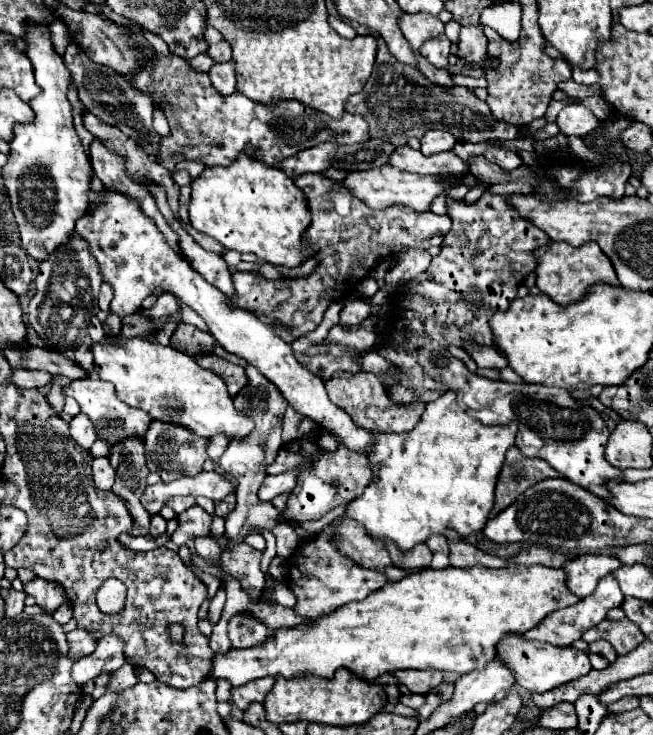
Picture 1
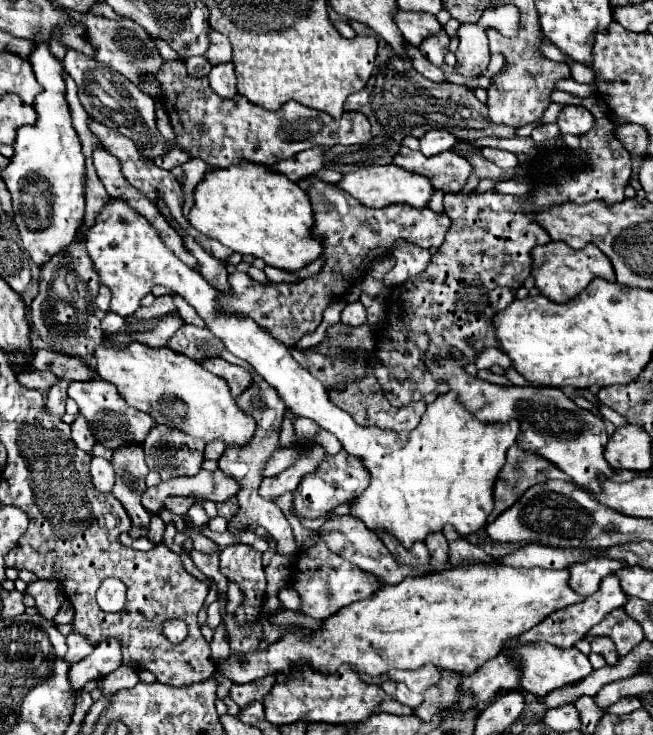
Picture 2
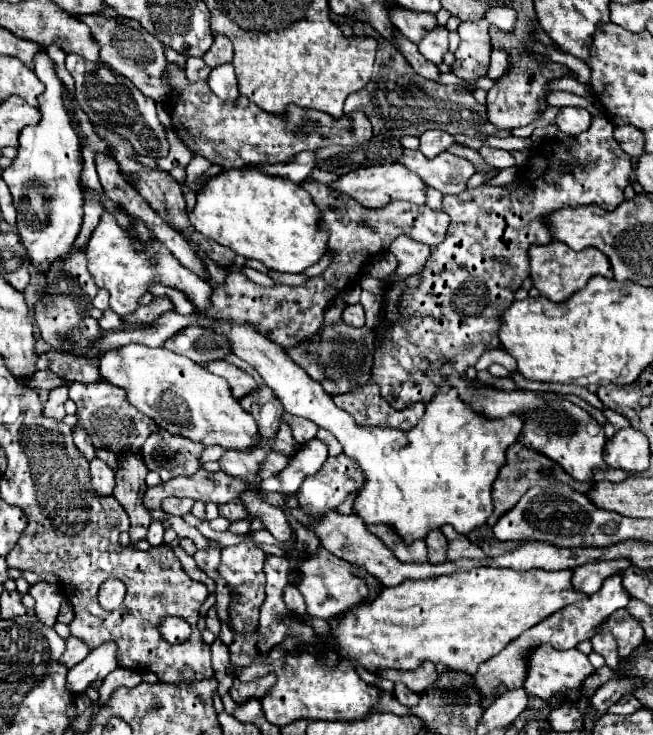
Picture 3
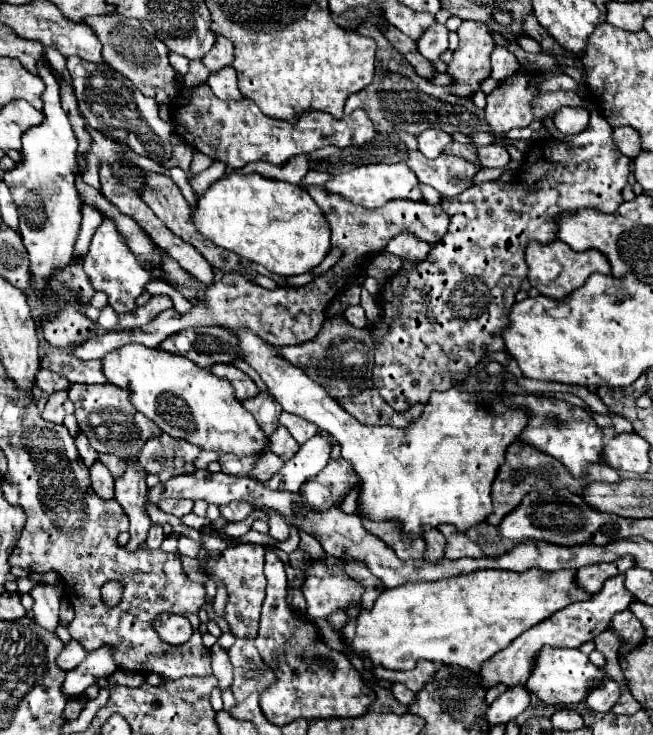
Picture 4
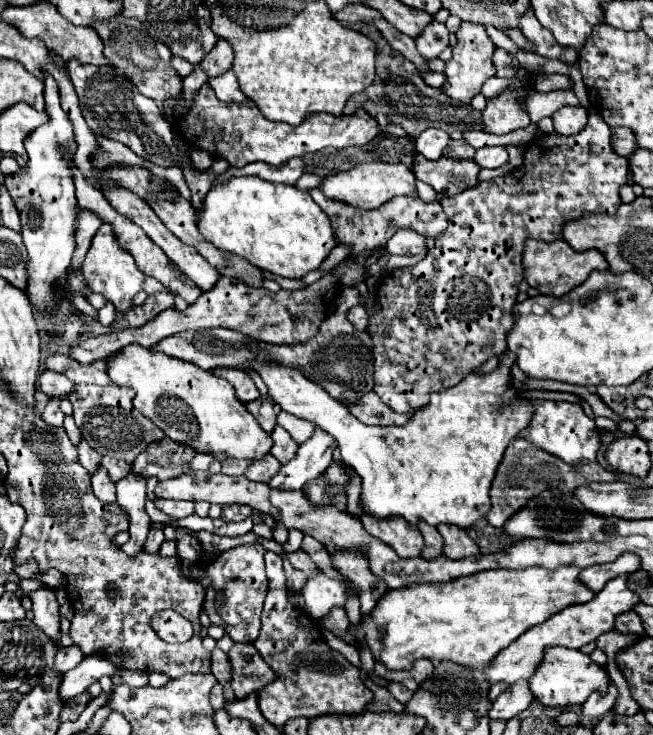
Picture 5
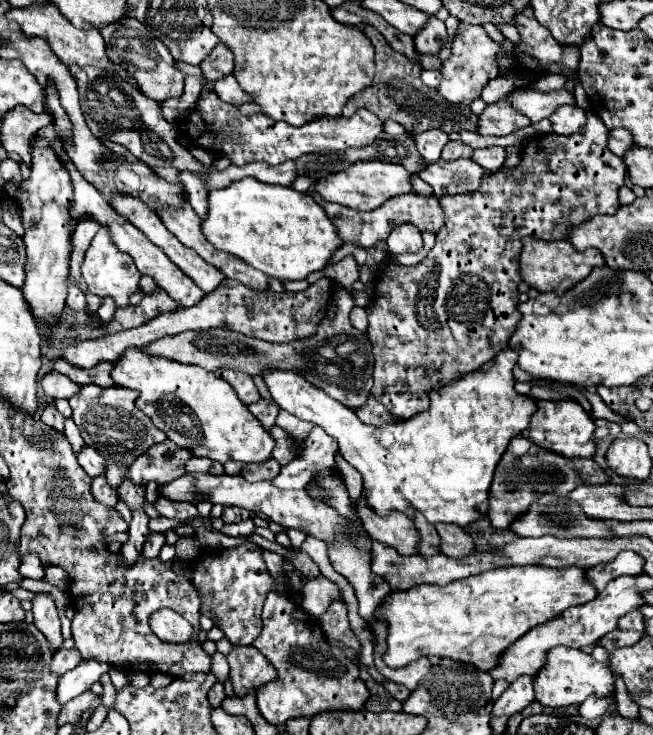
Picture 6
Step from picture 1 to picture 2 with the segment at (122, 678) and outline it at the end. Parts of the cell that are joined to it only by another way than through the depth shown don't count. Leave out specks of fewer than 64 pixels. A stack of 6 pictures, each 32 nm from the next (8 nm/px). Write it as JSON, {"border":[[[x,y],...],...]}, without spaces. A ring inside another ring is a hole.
{"border":[[[120,666],[120,668],[116,668],[116,672],[110,672],[104,678],[102,696],[110,696],[112,692],[116,692],[116,688],[132,688],[138,682],[140,682],[138,672],[132,666]]]}

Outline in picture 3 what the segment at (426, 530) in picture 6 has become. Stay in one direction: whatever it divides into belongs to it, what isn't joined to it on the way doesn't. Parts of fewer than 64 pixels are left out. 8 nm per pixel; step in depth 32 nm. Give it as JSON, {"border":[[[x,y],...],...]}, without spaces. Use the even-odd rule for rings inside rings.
{"border":[[[432,530],[428,532],[428,536],[424,538],[426,546],[428,546],[428,562],[430,564],[440,564],[446,560],[446,538],[440,530]]]}

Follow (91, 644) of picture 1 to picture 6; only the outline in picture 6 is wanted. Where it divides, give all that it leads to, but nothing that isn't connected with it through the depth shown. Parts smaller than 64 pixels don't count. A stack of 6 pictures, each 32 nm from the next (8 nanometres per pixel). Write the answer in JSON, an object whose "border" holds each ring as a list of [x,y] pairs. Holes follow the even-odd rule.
{"border":[[[62,648],[60,652],[56,652],[56,654],[52,656],[52,664],[50,664],[52,674],[62,676],[62,674],[66,674],[68,670],[76,668],[76,666],[80,664],[80,660],[82,660],[82,658],[80,658],[80,652],[76,652],[76,648],[74,648],[74,650]]]}

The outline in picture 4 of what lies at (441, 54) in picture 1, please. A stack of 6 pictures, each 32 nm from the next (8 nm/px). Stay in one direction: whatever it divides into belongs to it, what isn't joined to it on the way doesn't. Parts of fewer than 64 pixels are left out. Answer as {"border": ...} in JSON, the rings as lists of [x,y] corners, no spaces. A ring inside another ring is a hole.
{"border":[[[436,22],[436,24],[432,24],[432,28],[428,28],[424,32],[424,36],[416,44],[418,44],[418,52],[426,60],[434,62],[440,58],[440,54],[444,50],[448,50],[448,28],[444,24]]]}

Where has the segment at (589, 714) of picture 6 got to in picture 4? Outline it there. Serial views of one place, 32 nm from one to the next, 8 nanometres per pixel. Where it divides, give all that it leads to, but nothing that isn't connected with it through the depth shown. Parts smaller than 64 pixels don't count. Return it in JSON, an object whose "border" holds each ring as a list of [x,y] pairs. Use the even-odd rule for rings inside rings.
{"border":[[[608,680],[604,688],[596,688],[590,692],[590,696],[586,698],[586,710],[590,714],[604,714],[618,702],[618,696],[620,696],[618,684],[614,680]]]}

